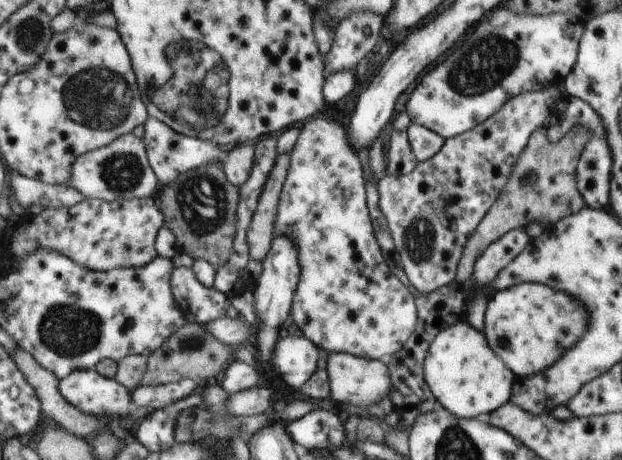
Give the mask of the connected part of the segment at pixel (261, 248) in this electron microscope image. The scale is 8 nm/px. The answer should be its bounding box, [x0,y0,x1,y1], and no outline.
[249,154,290,265]

